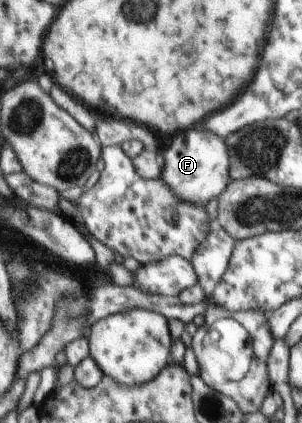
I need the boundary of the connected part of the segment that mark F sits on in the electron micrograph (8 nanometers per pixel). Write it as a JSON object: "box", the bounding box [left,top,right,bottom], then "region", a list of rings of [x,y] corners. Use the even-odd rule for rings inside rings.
{"box":[159,127,230,205],"region":[[[205,127],[178,133],[171,139],[171,145],[161,152],[165,162],[159,179],[182,200],[205,205],[209,199],[216,198],[225,189],[227,177],[230,176],[227,175],[227,165],[230,165],[229,149],[224,139]]]}

